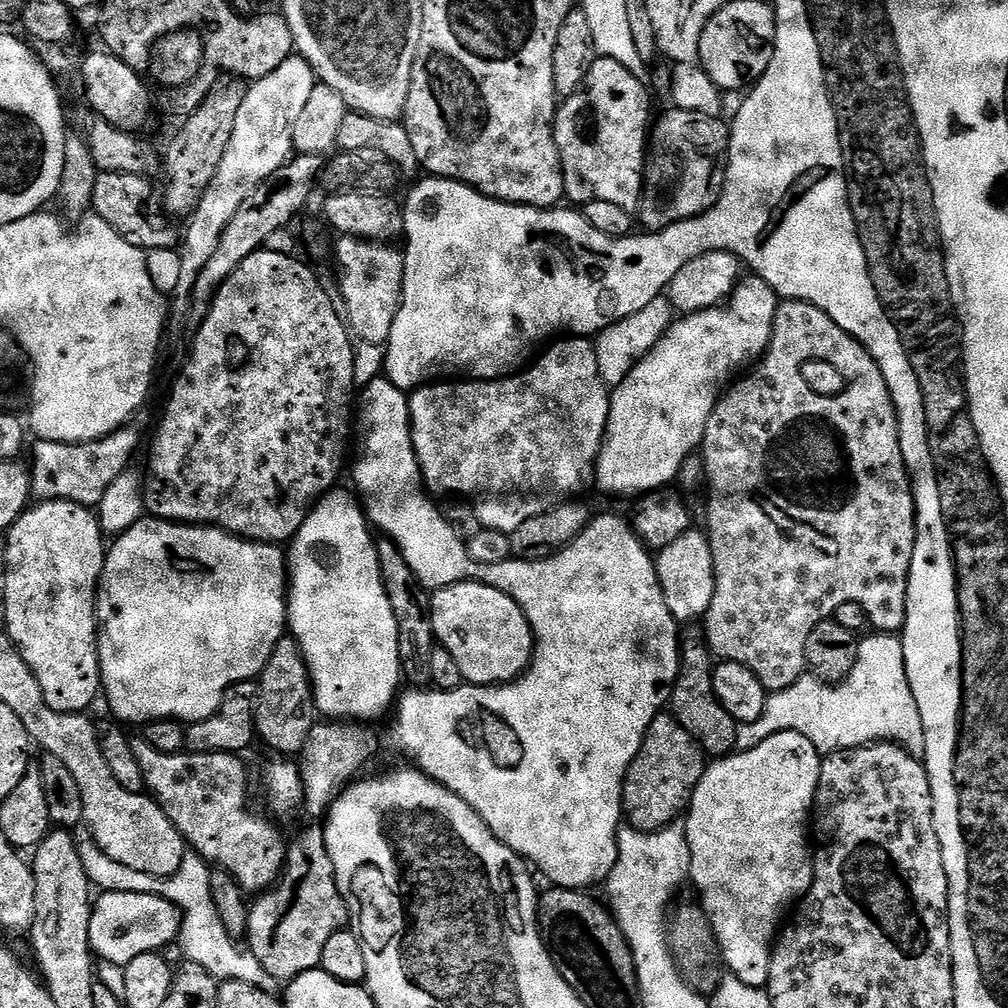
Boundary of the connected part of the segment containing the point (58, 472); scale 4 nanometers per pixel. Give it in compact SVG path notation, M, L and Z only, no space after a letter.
M129 422L108 436L81 444L36 440L30 448L33 497L40 502L65 500L95 509L102 502L102 494L110 490L114 478L118 478L118 474L122 474L133 463L132 458L143 436L144 432L136 422Z

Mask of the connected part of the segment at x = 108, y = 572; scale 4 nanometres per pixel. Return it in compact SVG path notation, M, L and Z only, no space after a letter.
M141 518L137 524L130 526L130 530L120 533L119 536L111 541L110 547L107 549L104 557L104 569L100 575L100 586L96 589L96 618L98 621L98 647L100 649L100 683L102 685L103 699L108 699L108 708L113 712L109 713L111 713L117 721L123 722L125 725L137 724L137 726L143 726L147 724L149 720L179 720L181 722L191 722L193 720L201 720L202 718L210 718L210 714L214 714L214 710L218 710L218 706L224 700L224 693L227 692L233 684L252 682L259 677L261 670L266 666L266 662L270 658L270 654L274 654L274 646L286 634L286 625L288 622L288 602L286 593L289 583L286 552L283 547L275 544L258 544L254 540L241 540L239 536L234 536L230 532L223 532L222 529L215 526L177 524L170 520Z

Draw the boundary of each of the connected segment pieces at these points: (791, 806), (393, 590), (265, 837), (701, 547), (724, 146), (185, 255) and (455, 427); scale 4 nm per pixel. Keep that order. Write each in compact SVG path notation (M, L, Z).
M779 732L762 742L758 742L758 746L754 746L750 750L746 750L745 752L737 751L735 754L729 754L723 758L715 759L705 767L703 776L695 788L684 818L685 836L691 852L689 879L693 885L696 883L696 888L700 891L698 903L703 908L704 913L707 914L712 932L716 936L716 945L720 947L720 958L723 967L731 975L736 976L742 982L746 982L746 986L767 989L768 979L770 978L772 945L782 925L785 923L790 909L797 902L804 899L804 896L812 885L814 856L810 848L808 852L808 832L810 836L810 817L813 815L814 805L816 803L821 759L821 752L812 745L810 738L806 738L797 732Z
M380 538L376 540L378 552L378 566L382 586L386 590L386 598L390 598L390 610L394 610L394 622L398 622L398 658L400 670L405 681L412 686L428 686L432 684L430 678L430 657L438 646L434 626L432 625L432 613L430 611L430 596L418 574L410 570L402 550L393 540Z
M143 738L132 740L145 789L174 822L185 845L209 865L228 872L246 894L268 891L284 871L289 841L264 816L248 813L248 768L234 752L190 752L167 756Z
M689 530L682 534L682 538L670 542L670 546L666 546L655 557L658 582L666 598L666 606L670 606L670 614L678 622L699 621L714 598L716 579L710 542L703 531L696 531Z
M669 107L669 112L661 118L660 121L653 123L650 128L650 151L646 156L646 171L644 173L644 191L640 197L640 206L638 209L638 224L641 229L648 232L660 232L666 226L677 224L683 220L689 220L695 216L700 216L706 210L710 210L718 202L718 198L724 193L724 179L728 173L728 142L730 139L730 128L727 123L723 124L720 116L707 116L706 114L694 114L690 110L682 110L681 108Z
M293 54L274 74L266 74L266 78L255 81L247 89L242 98L242 106L238 109L238 118L234 121L234 134L222 157L222 162L214 174L206 191L200 196L195 211L187 221L188 232L183 233L182 243L178 251L182 262L182 275L178 277L178 286L174 299L170 304L170 332L180 336L184 332L184 323L190 320L190 300L194 290L194 282L198 282L198 274L202 274L202 266L210 262L214 249L218 247L218 238L222 238L222 230L230 226L230 218L234 218L238 206L254 194L254 190L274 170L288 163L293 155L292 131L294 122L302 115L302 109L310 94L317 86L316 71L299 54Z
M560 338L555 341L556 344L536 365L533 363L531 366L525 367L519 374L513 374L504 377L502 380L474 380L471 378L465 379L463 382L456 382L460 384L440 384L444 382L429 382L413 391L408 396L408 409L410 410L410 422L412 423L412 441L414 442L414 450L418 458L418 466L420 473L424 475L425 485L433 493L444 492L440 494L447 494L452 498L463 498L471 502L476 508L476 516L480 519L481 525L485 528L493 528L499 532L506 532L511 534L514 530L518 530L518 526L522 526L522 522L526 522L526 518L530 518L534 514L542 514L546 509L553 508L556 504L563 504L565 500L571 500L579 497L579 492L584 492L588 488L588 483L591 485L596 479L596 460L600 456L600 447L604 445L604 431L606 430L606 422L608 421L608 411L612 405L610 399L609 385L605 384L604 380L600 377L598 370L598 358L596 357L596 346L591 339L588 338Z

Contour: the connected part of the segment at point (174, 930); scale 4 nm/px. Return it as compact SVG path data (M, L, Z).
M106 892L92 906L90 946L101 961L123 966L138 954L160 952L167 944L177 943L180 918L180 909L161 896Z

